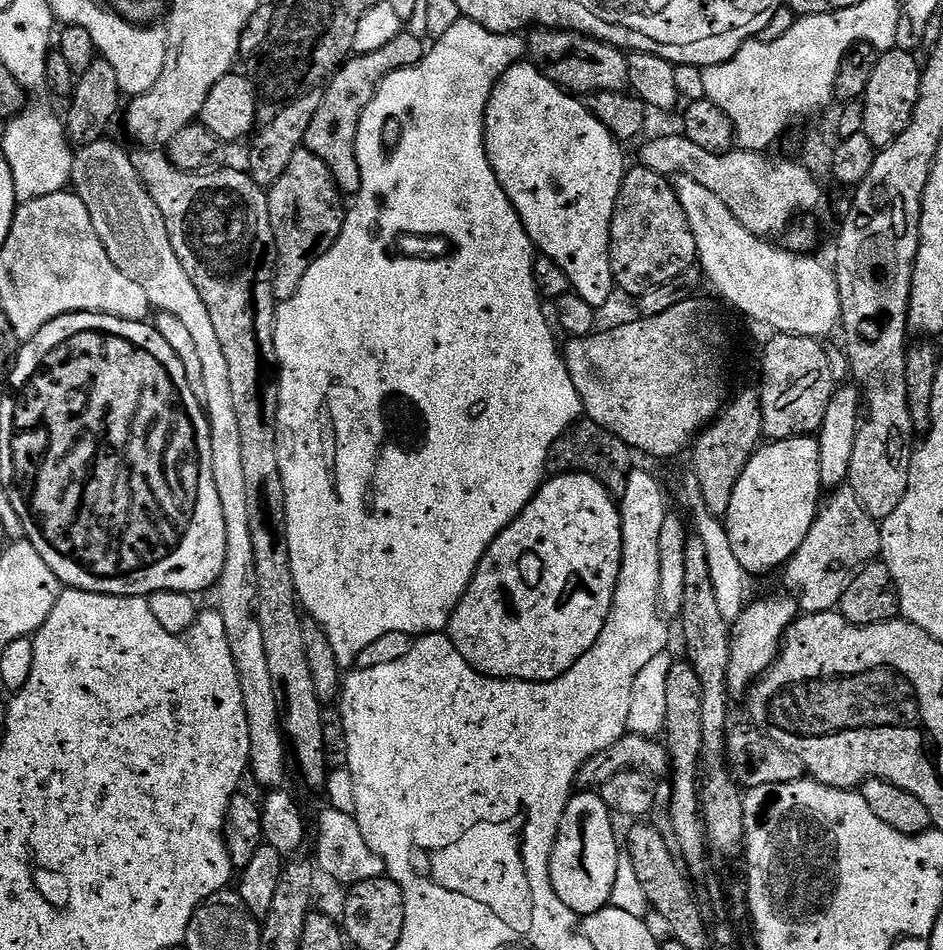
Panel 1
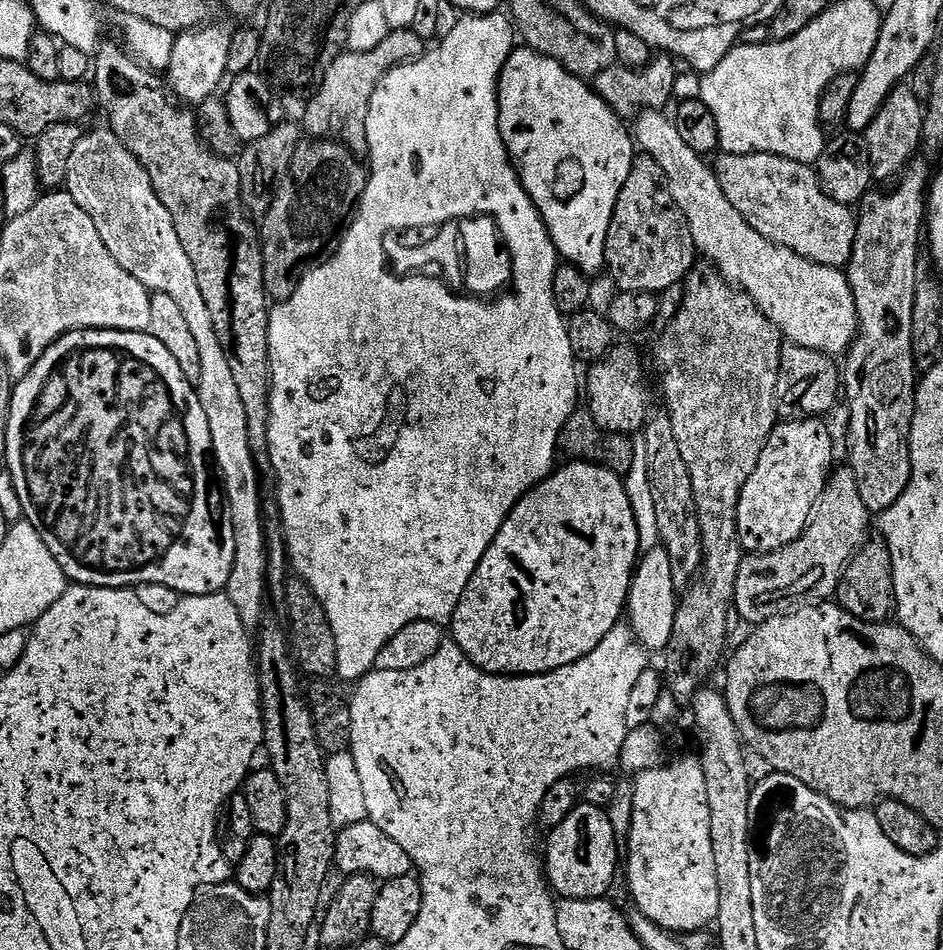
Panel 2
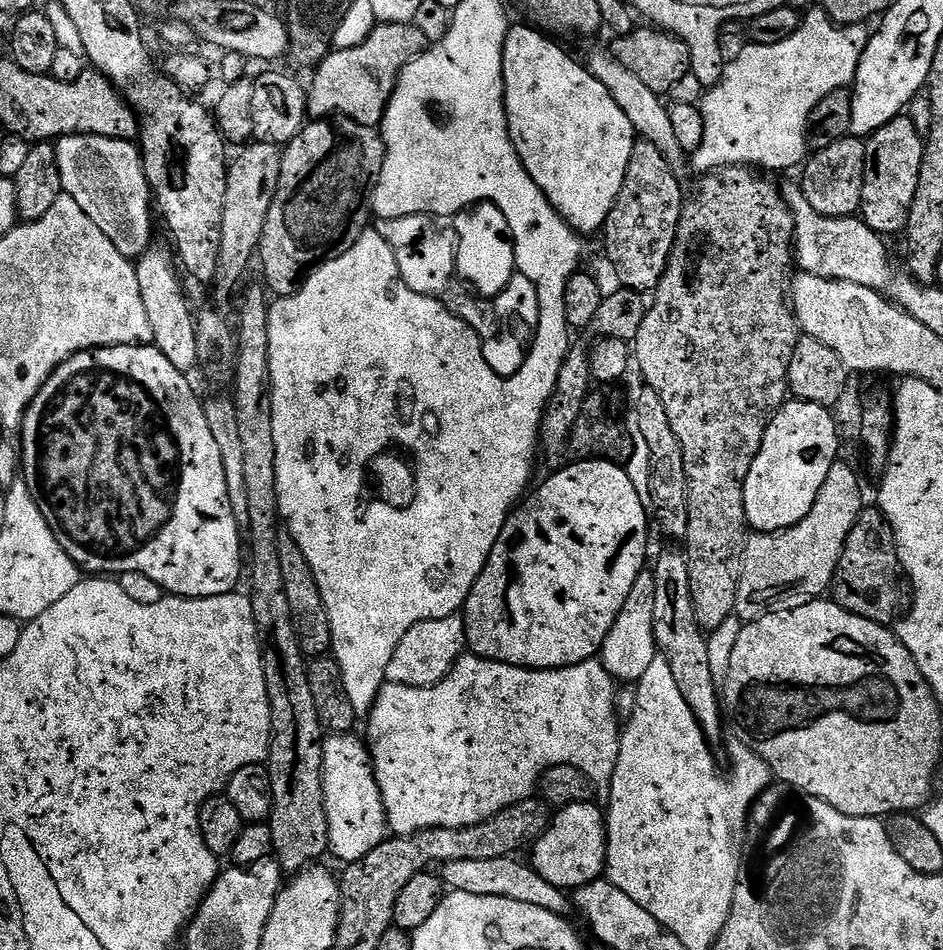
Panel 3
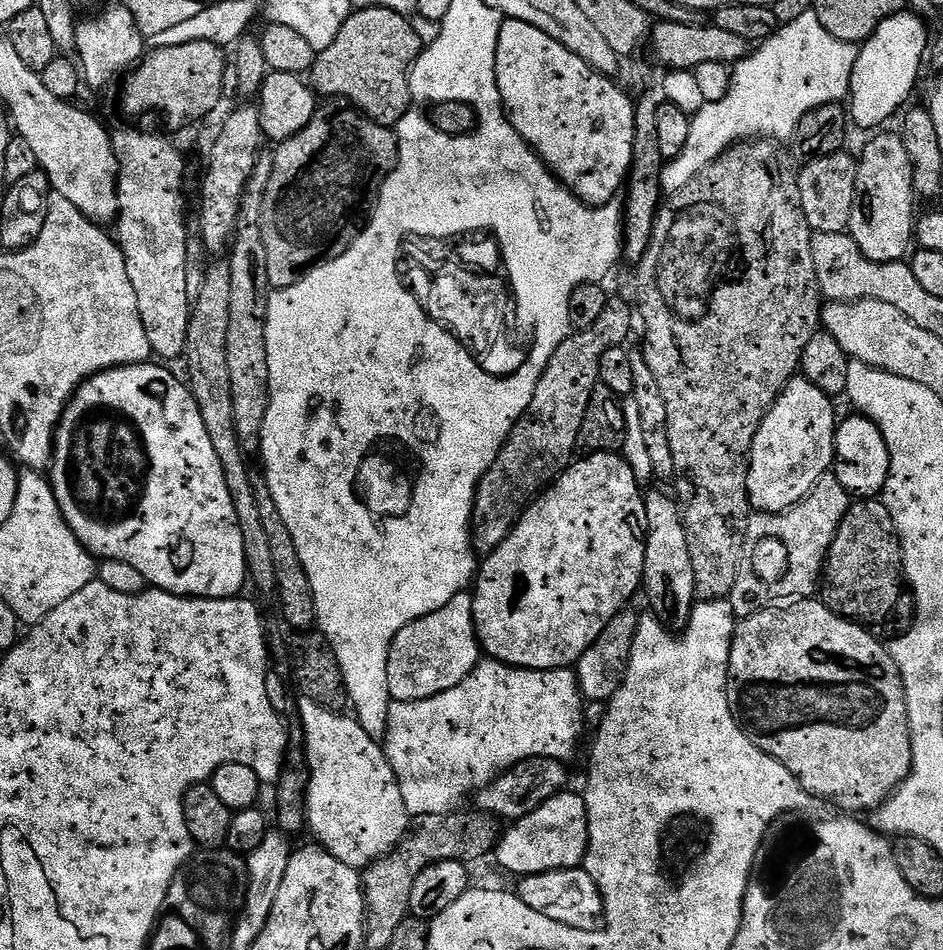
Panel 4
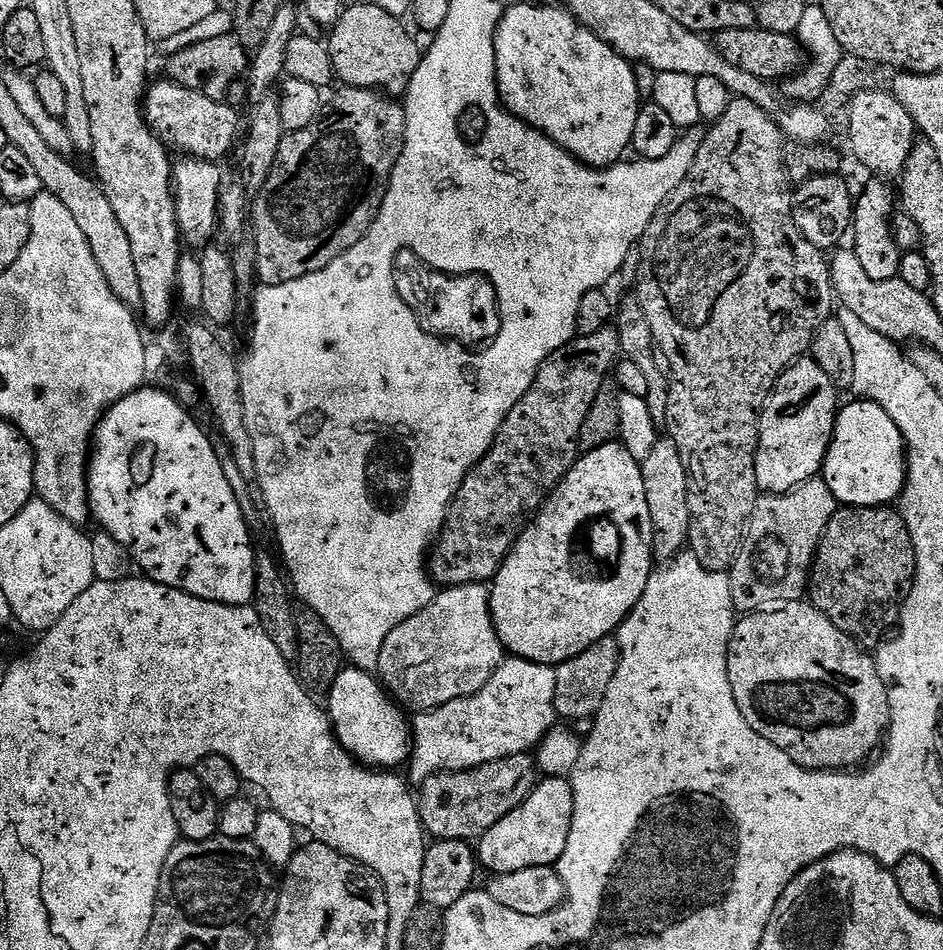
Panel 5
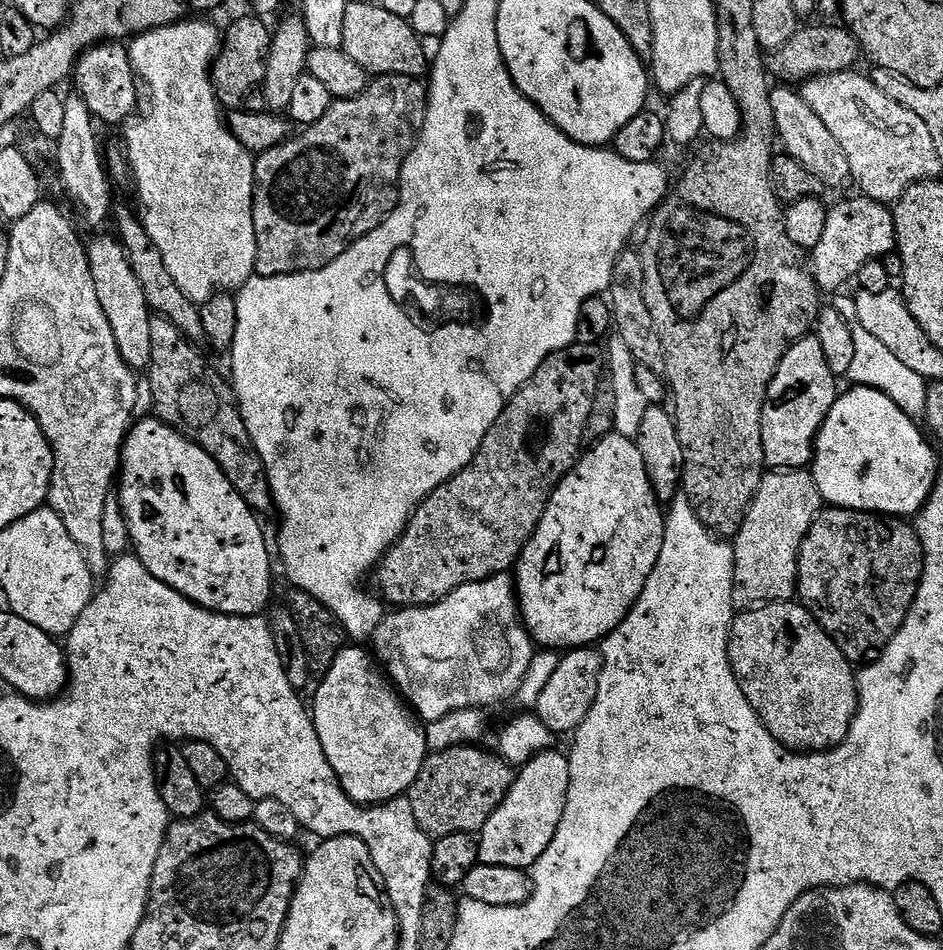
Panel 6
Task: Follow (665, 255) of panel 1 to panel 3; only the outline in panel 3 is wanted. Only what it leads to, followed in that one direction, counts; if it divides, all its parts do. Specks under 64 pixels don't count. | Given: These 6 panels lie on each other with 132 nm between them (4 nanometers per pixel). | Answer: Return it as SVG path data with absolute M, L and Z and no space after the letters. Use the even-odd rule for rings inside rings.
M639 139L631 151L618 198L602 229L603 235L606 234L605 257L614 265L622 286L633 292L655 291L669 264L681 210L686 203L686 196L683 196L680 182L673 172L668 159L653 143Z

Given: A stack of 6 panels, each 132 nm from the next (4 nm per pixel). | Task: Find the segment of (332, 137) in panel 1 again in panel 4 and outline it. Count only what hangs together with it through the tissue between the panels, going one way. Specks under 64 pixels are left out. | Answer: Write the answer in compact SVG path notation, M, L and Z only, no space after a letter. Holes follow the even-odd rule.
M380 8L356 10L346 18L346 26L338 30L338 38L334 38L334 43L316 54L310 69L310 84L321 97L347 102L363 116L378 122L378 126L395 129L409 108L413 107L408 78L421 51L418 34L414 32L412 21L407 15Z

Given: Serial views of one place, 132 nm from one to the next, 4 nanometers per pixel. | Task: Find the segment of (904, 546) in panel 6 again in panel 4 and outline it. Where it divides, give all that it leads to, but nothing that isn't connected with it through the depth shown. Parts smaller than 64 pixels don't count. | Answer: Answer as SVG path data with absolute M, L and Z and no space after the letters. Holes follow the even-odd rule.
M860 498L849 503L846 518L842 518L842 526L838 526L838 534L824 561L823 604L847 620L873 626L895 610L900 600L900 583L903 585L905 580L900 539L883 499Z

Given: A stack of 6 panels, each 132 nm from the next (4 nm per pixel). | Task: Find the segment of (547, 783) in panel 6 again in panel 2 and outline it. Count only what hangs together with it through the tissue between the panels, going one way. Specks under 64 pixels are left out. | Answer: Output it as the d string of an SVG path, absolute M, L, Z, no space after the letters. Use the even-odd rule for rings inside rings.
M585 804L576 805L576 808L558 827L551 829L548 836L548 856L546 852L546 880L551 891L557 897L566 900L598 900L609 895L612 883L616 880L616 863L621 863L622 852L615 842L614 828L605 809Z

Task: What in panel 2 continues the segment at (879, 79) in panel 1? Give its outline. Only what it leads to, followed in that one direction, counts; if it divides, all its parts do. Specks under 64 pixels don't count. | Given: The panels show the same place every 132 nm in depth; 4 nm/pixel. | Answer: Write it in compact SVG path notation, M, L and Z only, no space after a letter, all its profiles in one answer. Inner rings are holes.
M901 86L888 95L882 110L878 110L874 122L870 122L863 137L868 143L872 175L877 181L888 179L891 181L899 177L919 153L916 151L921 151L924 138L925 107L925 101L920 100L918 94L914 94L911 86Z

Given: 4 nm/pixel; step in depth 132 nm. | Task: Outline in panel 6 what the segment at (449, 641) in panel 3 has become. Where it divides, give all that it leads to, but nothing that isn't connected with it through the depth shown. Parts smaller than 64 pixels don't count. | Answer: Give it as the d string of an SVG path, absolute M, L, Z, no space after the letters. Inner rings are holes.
M511 575L491 576L454 590L437 604L393 613L378 626L374 656L421 721L441 720L458 710L487 709L487 704L513 695L530 670L534 641L520 618Z

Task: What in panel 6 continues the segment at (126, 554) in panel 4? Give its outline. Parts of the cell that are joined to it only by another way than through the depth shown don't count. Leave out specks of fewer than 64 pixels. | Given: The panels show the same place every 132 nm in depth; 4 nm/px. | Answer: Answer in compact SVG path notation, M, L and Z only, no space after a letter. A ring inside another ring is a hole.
M137 419L133 423L132 427L128 429L128 436L124 439L124 450L120 453L118 499L128 523L130 538L132 539L131 547L134 549L135 556L140 559L142 566L146 566L146 570L150 570L150 574L154 574L154 578L158 578L158 582L178 590L178 594L182 594L190 602L194 602L206 610L221 612L227 616L261 615L273 599L272 560L274 564L274 556L273 553L272 556L268 553L268 544L264 541L264 532L260 529L259 522L256 521L259 520L257 513L249 508L248 503L238 494L238 490L234 490L234 486L230 486L230 482L226 478L226 474L222 474L218 462L214 462L214 458L210 458L210 454L206 454L206 450L202 450L202 446L198 446L194 440L189 440L182 433L174 431L169 424L163 424L160 419L151 419Z

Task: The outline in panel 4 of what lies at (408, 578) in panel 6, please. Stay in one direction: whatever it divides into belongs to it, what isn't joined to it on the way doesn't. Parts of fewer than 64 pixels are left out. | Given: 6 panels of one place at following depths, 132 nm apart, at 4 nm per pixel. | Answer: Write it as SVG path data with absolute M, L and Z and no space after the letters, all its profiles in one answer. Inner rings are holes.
M610 298L594 326L570 334L558 350L554 350L534 390L530 406L508 435L494 466L486 470L476 492L472 511L472 547L477 553L493 552L511 534L525 508L573 463L575 452L578 452L582 418L586 418L586 406L590 406L590 394L594 394L600 383L602 354L621 347L632 332L634 308L622 299Z

